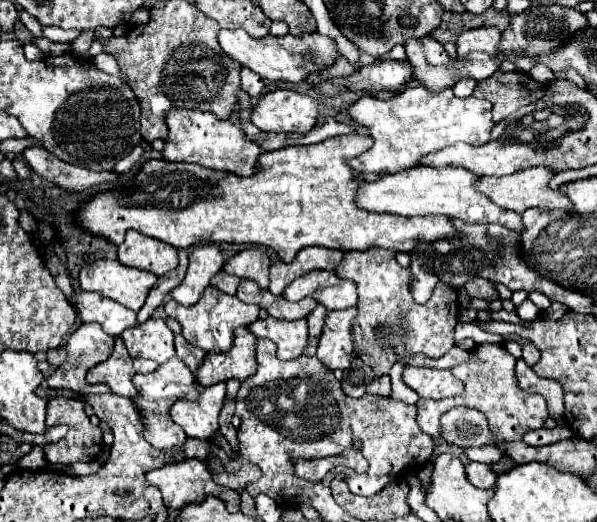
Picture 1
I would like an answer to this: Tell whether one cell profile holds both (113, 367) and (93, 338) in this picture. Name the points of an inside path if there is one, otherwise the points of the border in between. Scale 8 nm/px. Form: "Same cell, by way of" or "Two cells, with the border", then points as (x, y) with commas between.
Two cells, with the border (86, 376), (88, 370), (91, 370), (96, 364), (100, 364), (100, 362), (104, 362), (104, 360), (110, 357), (114, 349), (114, 337)

